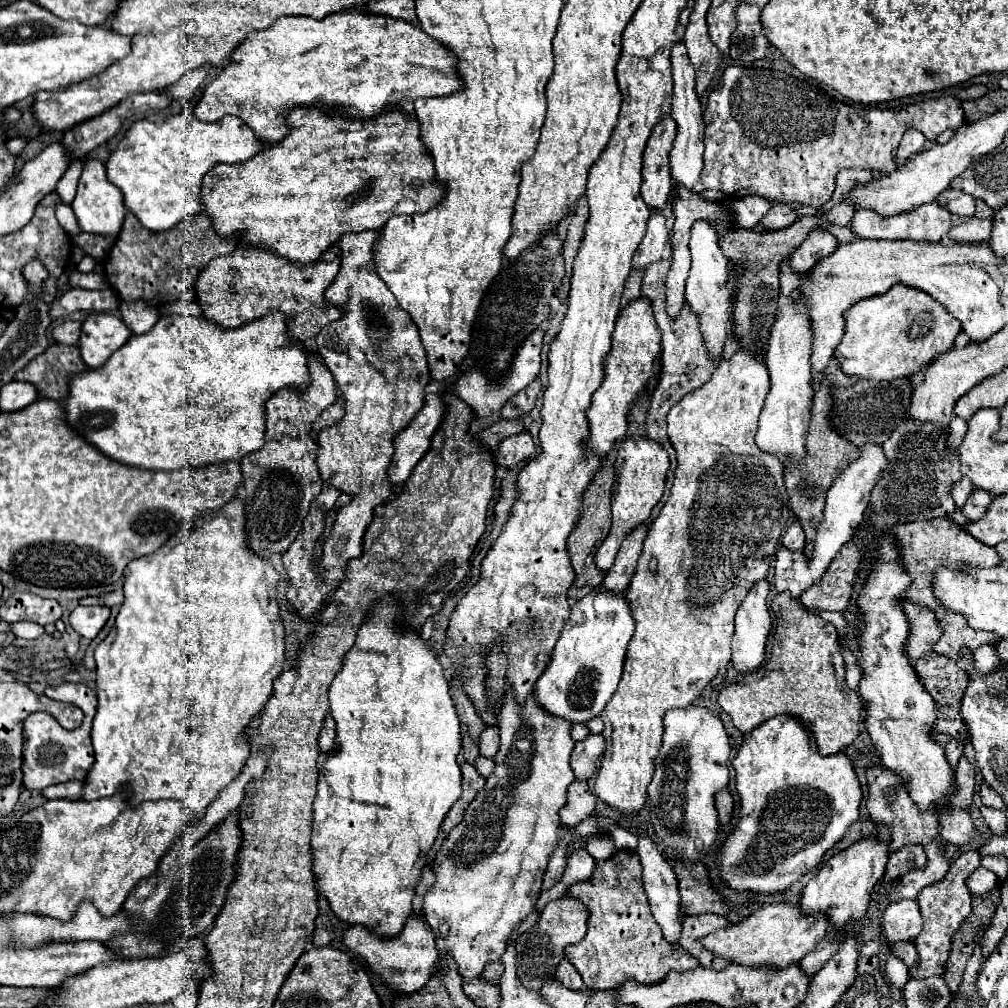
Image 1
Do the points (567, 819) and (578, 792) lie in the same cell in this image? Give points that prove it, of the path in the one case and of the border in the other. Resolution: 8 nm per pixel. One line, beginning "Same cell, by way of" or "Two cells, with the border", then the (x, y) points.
Same cell, by way of (575, 799)

